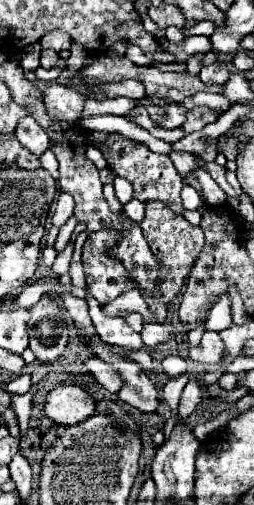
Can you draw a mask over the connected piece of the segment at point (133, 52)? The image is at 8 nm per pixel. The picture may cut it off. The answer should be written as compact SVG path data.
M129 45L125 56L134 62L136 66L152 66L154 64L152 56L150 54L144 54L136 45Z

